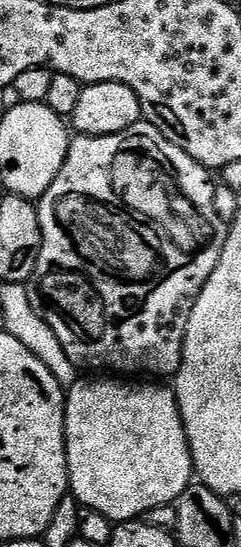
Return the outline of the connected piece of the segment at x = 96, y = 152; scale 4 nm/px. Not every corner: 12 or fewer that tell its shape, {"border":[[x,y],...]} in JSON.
{"border":[[148,121],[70,140],[31,307],[71,363],[172,378],[221,258]]}

